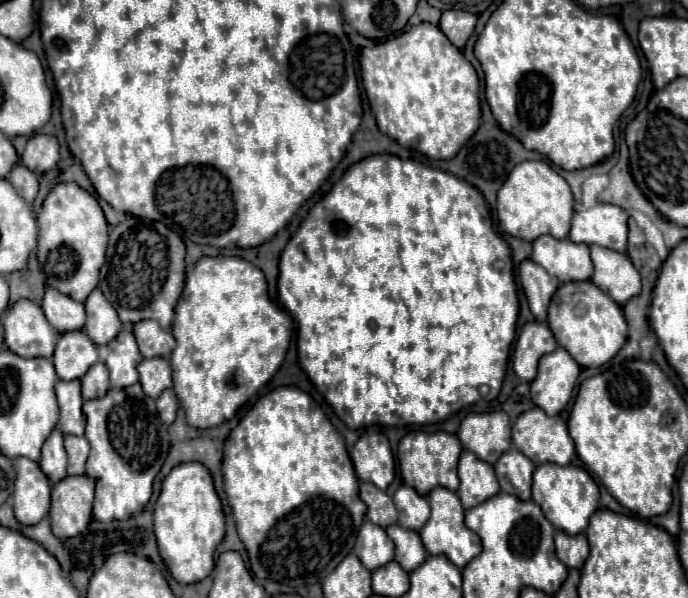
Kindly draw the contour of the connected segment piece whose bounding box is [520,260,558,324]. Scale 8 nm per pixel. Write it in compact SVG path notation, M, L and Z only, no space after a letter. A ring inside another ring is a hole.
M524 260L520 264L520 282L524 294L530 302L530 310L538 322L546 322L546 304L550 304L550 296L558 290L558 280L532 260Z

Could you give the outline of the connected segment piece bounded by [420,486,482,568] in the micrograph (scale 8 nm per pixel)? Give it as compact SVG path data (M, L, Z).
M438 486L428 494L428 504L430 504L432 516L424 524L424 528L420 530L424 548L428 550L428 554L432 554L432 556L442 554L454 566L464 568L474 556L478 556L478 552L482 552L482 540L478 540L478 534L474 534L474 532L470 532L466 528L466 524L464 524L464 508L462 508L462 504L458 500L458 494Z

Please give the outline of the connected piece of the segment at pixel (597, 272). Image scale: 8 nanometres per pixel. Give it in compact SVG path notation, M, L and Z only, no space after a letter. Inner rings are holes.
M596 244L590 246L590 252L592 252L592 264L594 264L592 280L612 300L618 300L618 304L624 306L626 300L642 292L640 274L626 254L620 254Z

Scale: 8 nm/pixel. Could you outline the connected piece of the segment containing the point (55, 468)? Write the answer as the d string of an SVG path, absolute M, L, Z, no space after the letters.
M54 430L48 436L48 440L44 442L40 468L42 468L42 472L46 472L50 482L56 484L58 480L62 480L66 476L66 466L68 466L68 456L64 450L64 436L62 436L62 432Z

